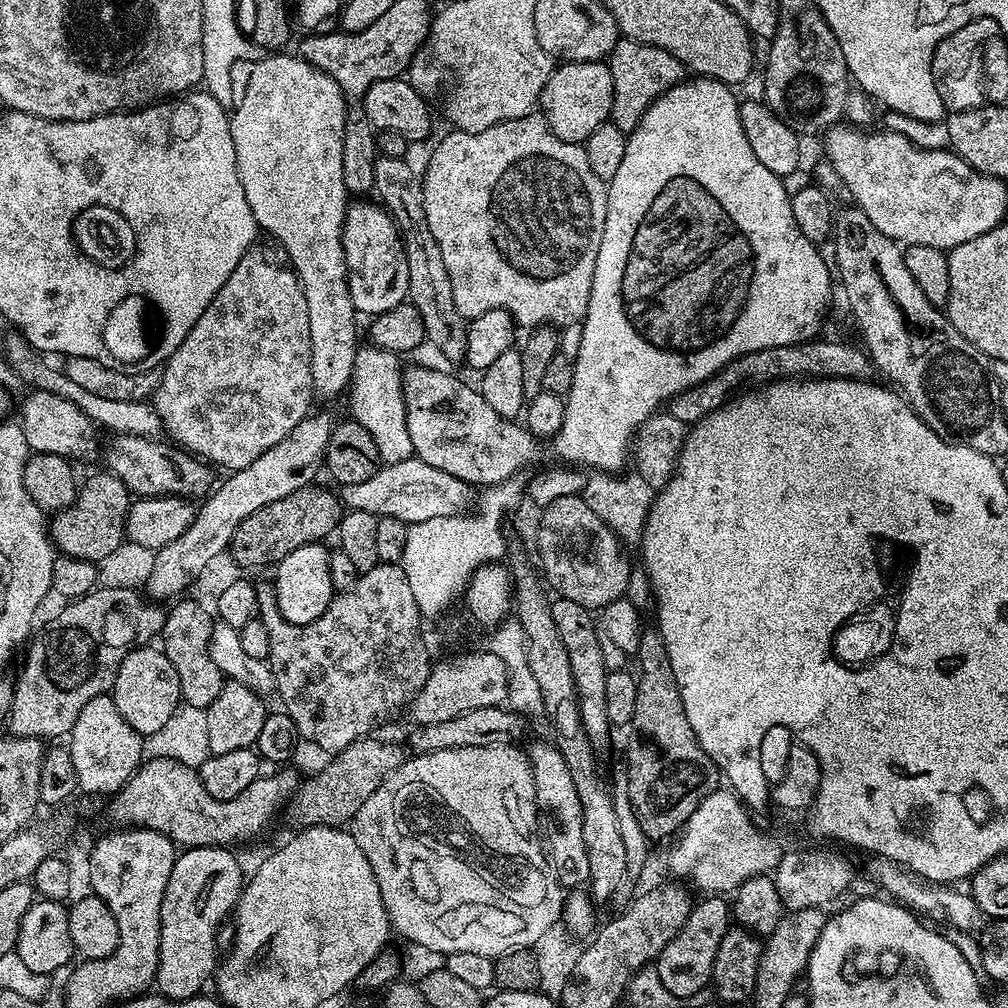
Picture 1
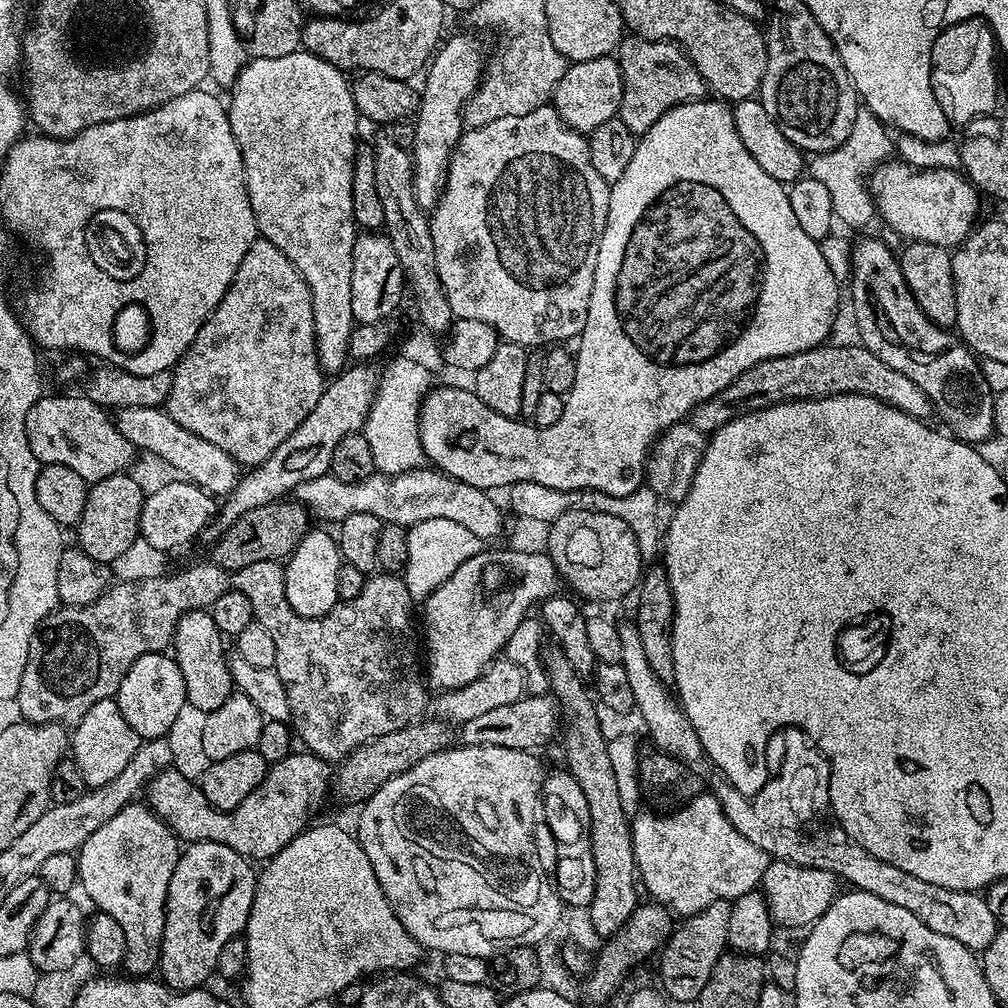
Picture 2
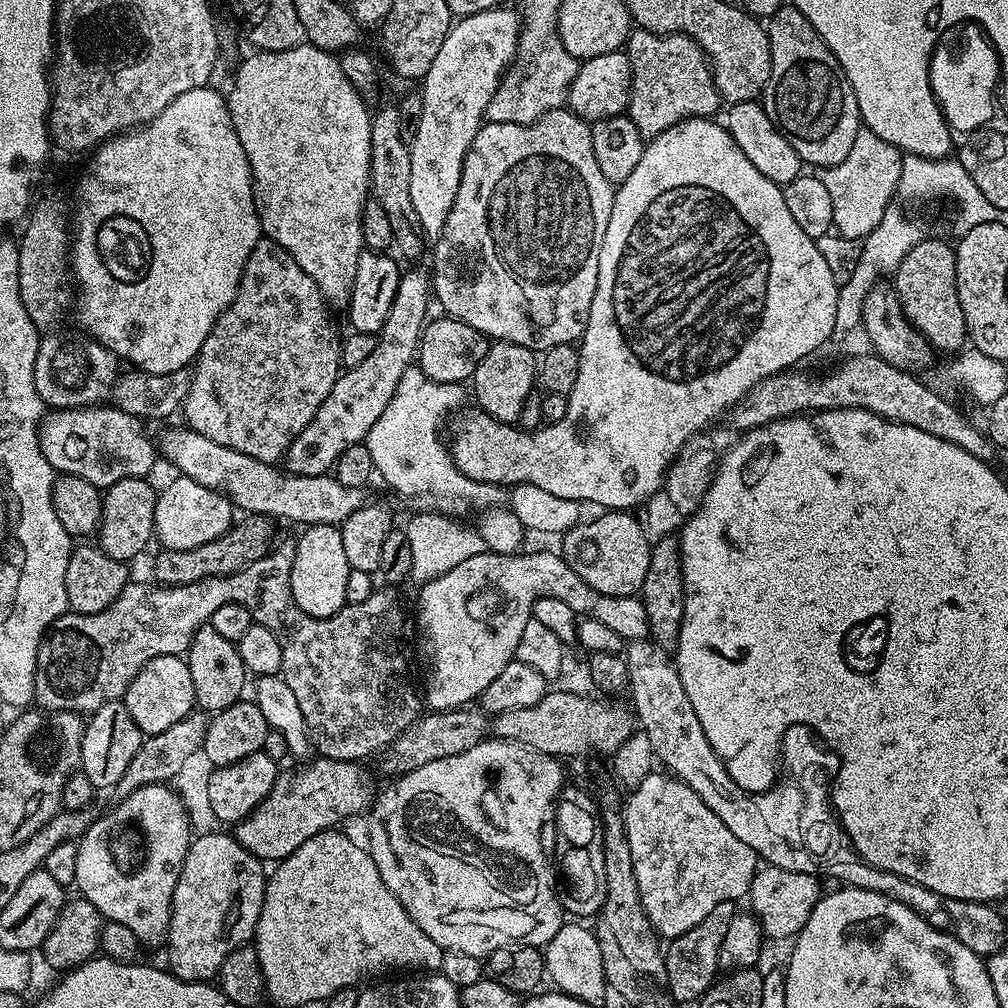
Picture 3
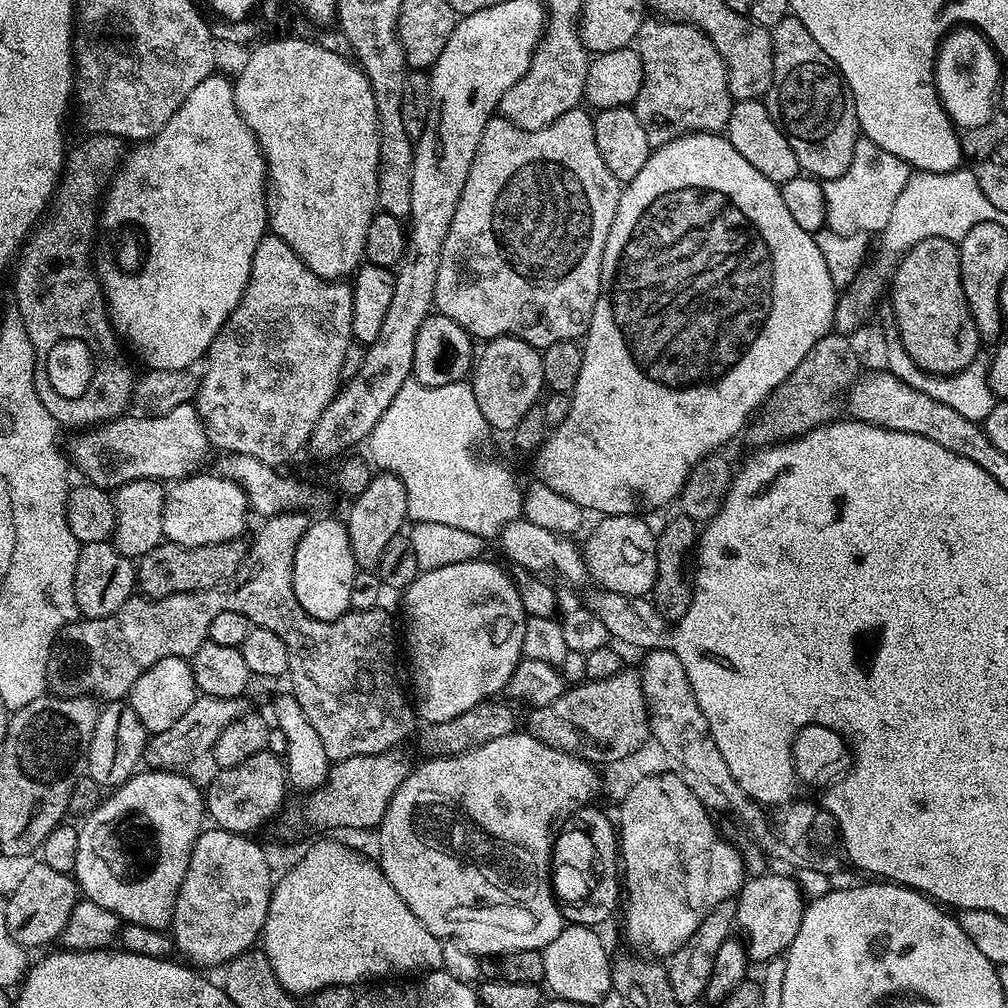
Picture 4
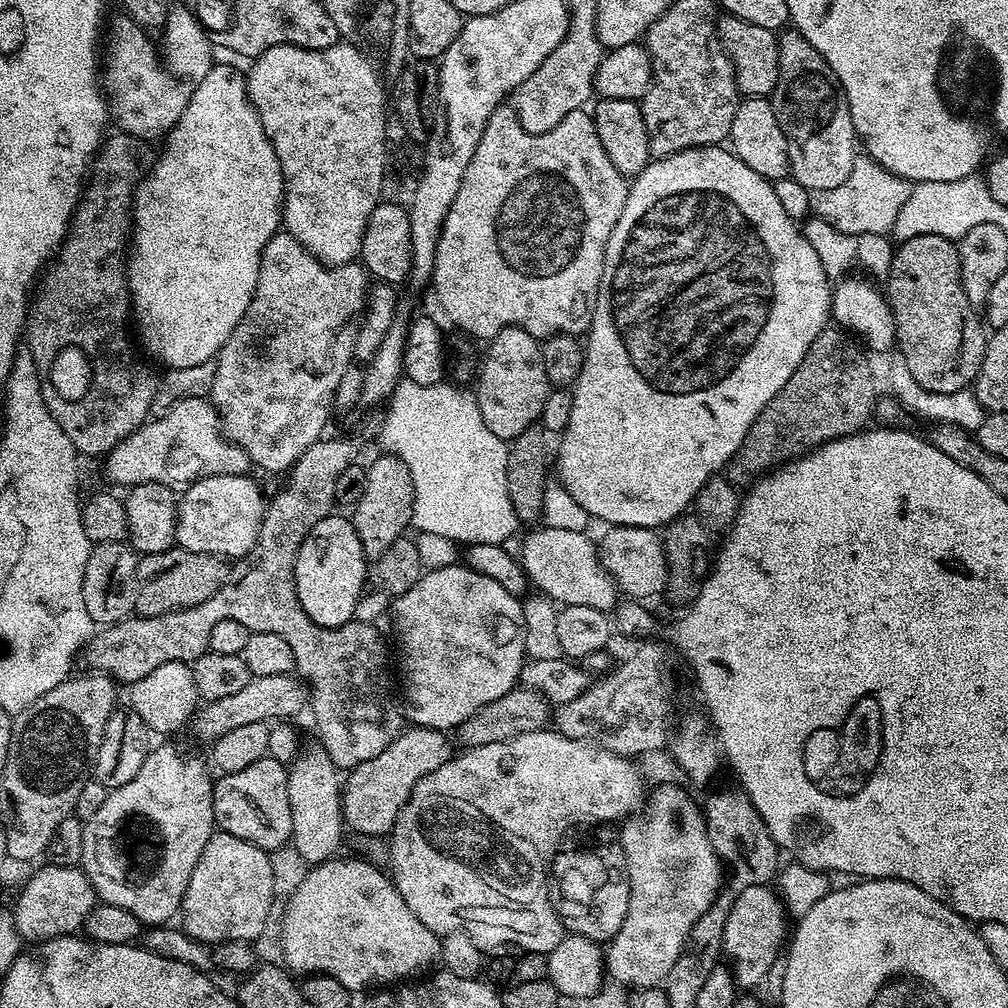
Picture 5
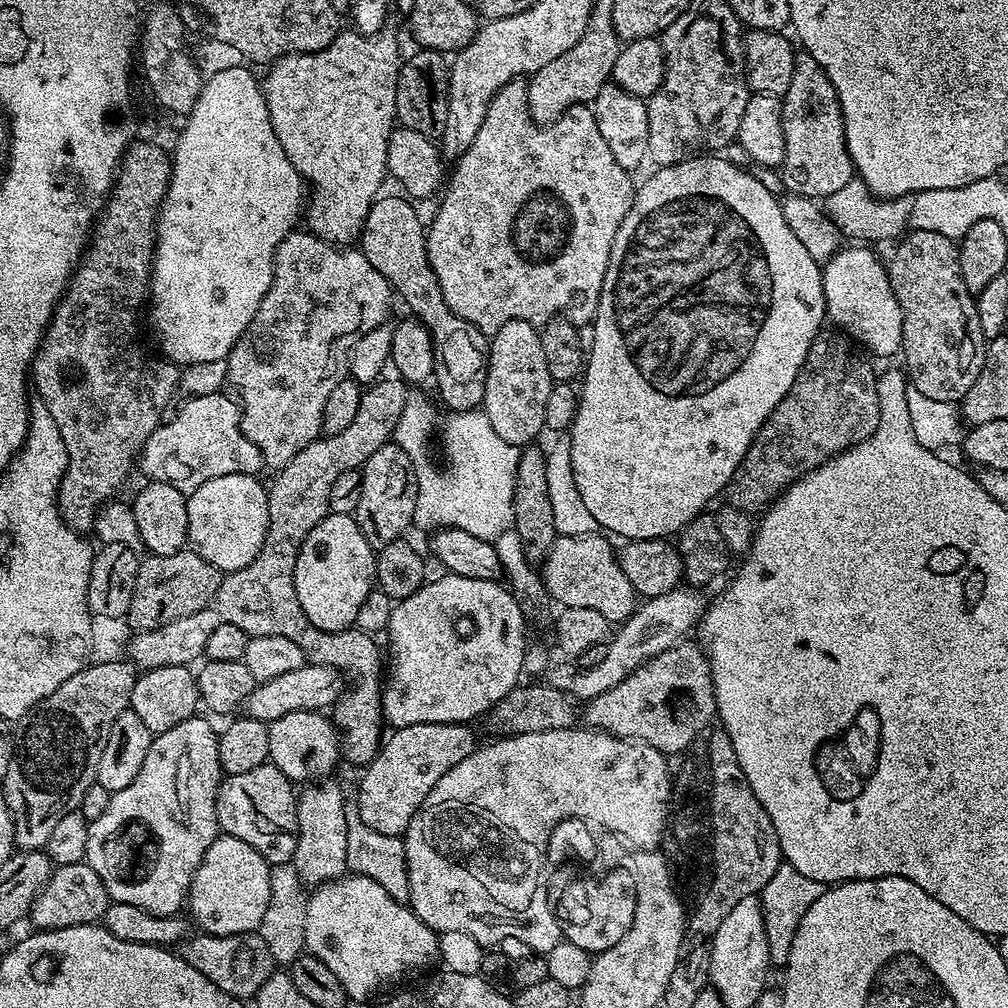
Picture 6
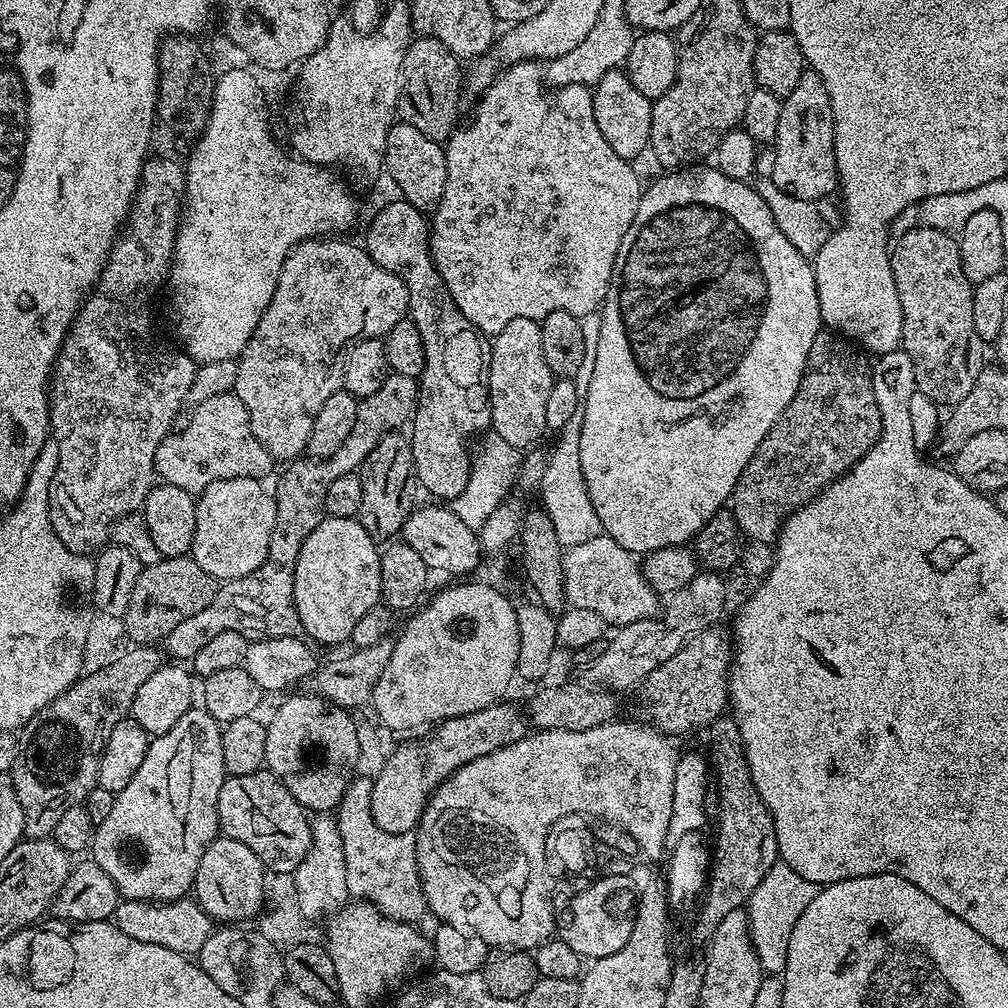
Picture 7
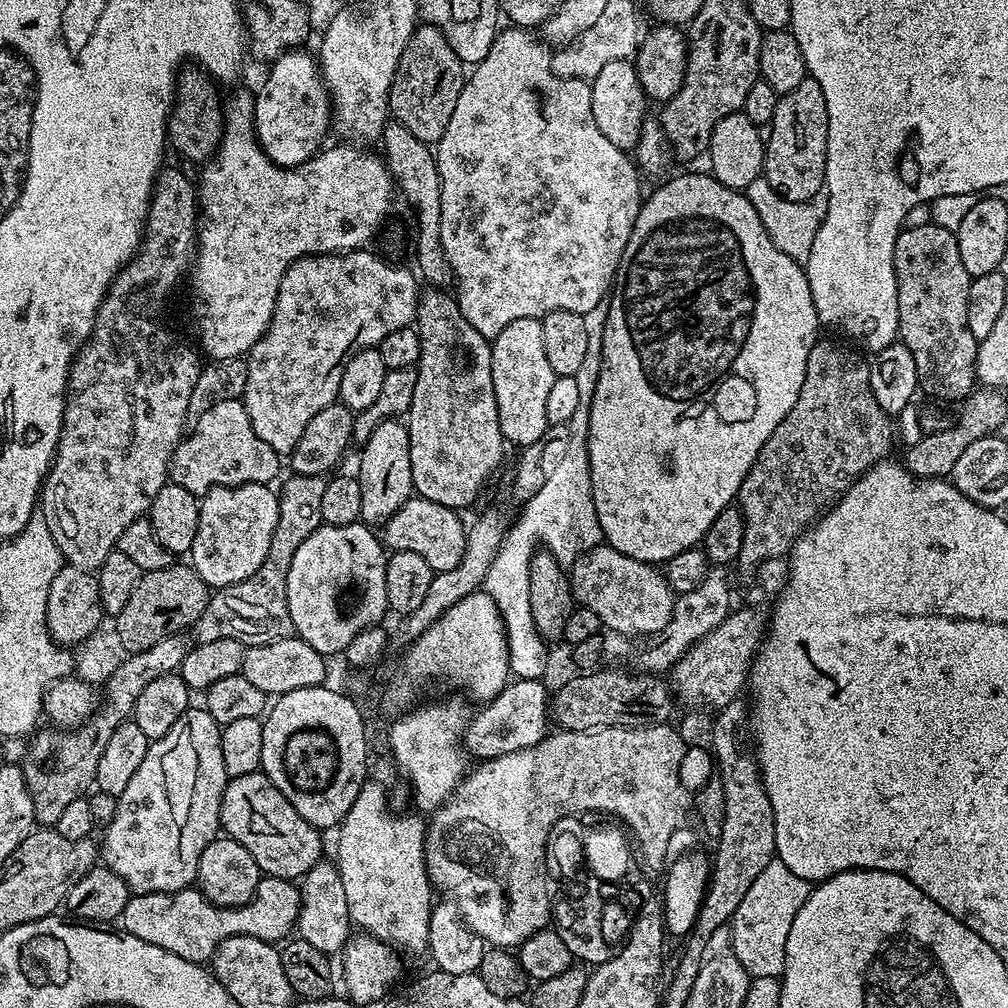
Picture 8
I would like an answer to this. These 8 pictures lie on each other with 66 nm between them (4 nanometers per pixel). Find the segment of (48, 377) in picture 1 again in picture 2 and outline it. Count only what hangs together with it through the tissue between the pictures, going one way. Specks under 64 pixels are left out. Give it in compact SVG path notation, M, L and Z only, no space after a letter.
M130 406L129 408L119 409L114 416L116 428L128 442L132 444L133 449L149 452L152 456L157 456L160 460L165 460L172 468L177 468L179 475L190 484L197 484L205 492L216 498L223 498L231 494L234 486L240 481L242 475L242 466L226 450L218 450L214 442L206 442L206 438L198 438L198 434L190 434L190 430L182 430L174 418L163 407L150 408L148 406Z

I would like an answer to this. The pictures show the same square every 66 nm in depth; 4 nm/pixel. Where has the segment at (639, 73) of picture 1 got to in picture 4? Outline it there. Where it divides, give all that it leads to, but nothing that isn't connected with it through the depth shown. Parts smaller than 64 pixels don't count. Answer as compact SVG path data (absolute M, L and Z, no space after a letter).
M648 18L638 30L634 47L642 58L644 75L634 111L638 122L642 122L642 130L646 130L649 145L659 146L679 136L689 136L691 132L720 134L725 131L734 103L728 85L728 71L722 62L722 54L718 54L714 42L710 42L701 28L695 28L693 24L686 24L682 20Z

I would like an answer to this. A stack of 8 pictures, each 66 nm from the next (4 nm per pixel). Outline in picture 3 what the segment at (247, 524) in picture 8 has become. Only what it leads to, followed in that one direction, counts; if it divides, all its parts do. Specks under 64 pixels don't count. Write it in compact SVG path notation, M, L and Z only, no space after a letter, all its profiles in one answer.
M177 475L176 480L172 480L163 489L159 489L156 505L154 506L154 533L157 541L161 540L161 545L170 550L190 550L194 546L202 546L206 542L214 542L214 538L218 538L232 527L234 523L234 505L227 496L223 496L221 492L210 490L206 486L202 486L198 482L194 482L188 476Z

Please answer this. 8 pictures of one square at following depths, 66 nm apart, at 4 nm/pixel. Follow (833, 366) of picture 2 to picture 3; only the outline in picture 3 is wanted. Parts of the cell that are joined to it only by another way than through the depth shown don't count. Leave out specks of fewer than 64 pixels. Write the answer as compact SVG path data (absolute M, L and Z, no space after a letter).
M869 354L869 356L852 356L849 360L844 360L841 362L837 368L832 368L829 370L825 376L811 376L808 372L796 372L800 370L789 370L786 372L779 372L778 374L774 374L773 376L767 376L762 382L758 382L752 389L750 389L747 394L741 398L739 402L732 408L729 408L726 413L726 421L728 420L728 424L732 428L740 428L739 430L747 430L749 428L761 428L763 424L769 424L772 420L779 420L785 416L794 416L797 414L808 414L813 410L823 410L825 408L865 408L866 410L870 410L874 414L878 414L879 416L885 416L887 420L893 420L894 422L898 422L899 424L905 424L906 426L914 426L918 430L926 430L926 434L934 434L934 438L942 438L946 442L950 442L951 444L957 444L958 446L962 446L962 450L966 450L970 454L974 454L974 458L978 458L979 460L988 462L993 458L992 452L994 453L994 445L991 440L988 439L987 435L983 431L980 432L975 428L974 425L971 424L970 421L967 420L966 417L963 416L962 413L959 412L958 409L955 408L954 405L951 404L950 401L947 400L944 396L939 396L938 393L935 392L932 388L927 388L926 385L923 384L922 381L919 380L919 375L913 374L911 371L899 368L898 366L894 366L890 362L886 362L881 356L875 354Z

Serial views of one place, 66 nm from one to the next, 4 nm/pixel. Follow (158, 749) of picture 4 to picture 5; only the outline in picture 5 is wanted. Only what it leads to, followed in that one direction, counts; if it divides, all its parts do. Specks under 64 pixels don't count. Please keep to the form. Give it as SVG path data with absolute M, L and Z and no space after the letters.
M266 674L249 679L242 690L230 694L230 698L218 698L201 703L197 707L194 717L196 732L207 742L215 742L227 734L229 730L235 730L238 726L247 726L250 722L284 722L288 716L296 716L300 711L305 711L310 700L310 688L299 675L296 674Z

